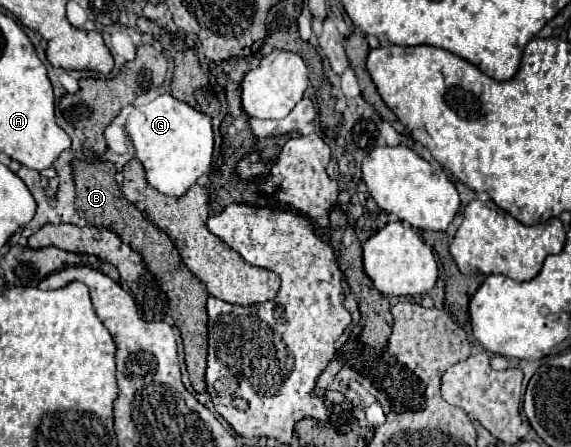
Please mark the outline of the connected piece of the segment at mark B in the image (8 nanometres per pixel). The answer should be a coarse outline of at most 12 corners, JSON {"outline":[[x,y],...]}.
{"outline":[[74,159],[76,211],[146,261],[168,295],[190,383],[206,391],[208,291],[126,201],[114,163]]}

